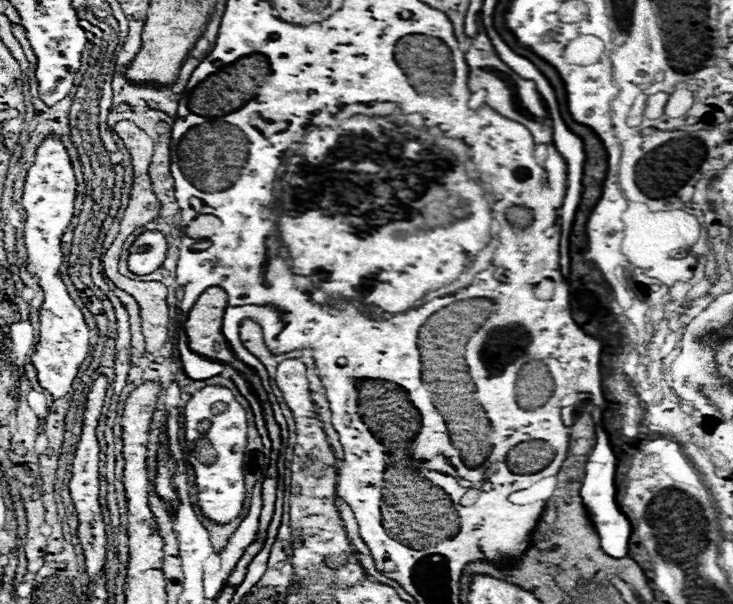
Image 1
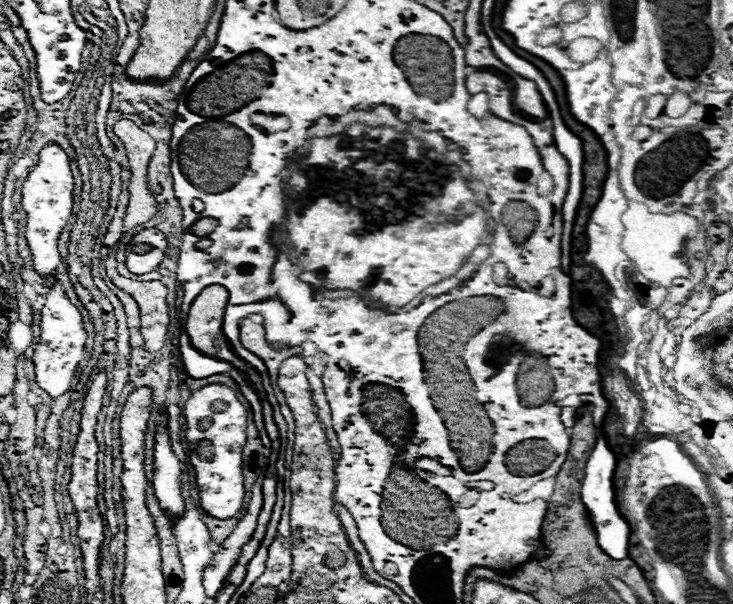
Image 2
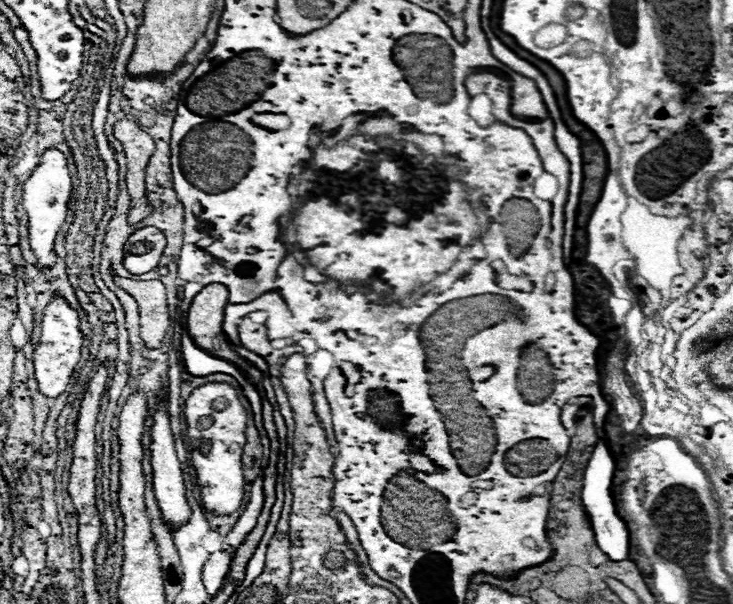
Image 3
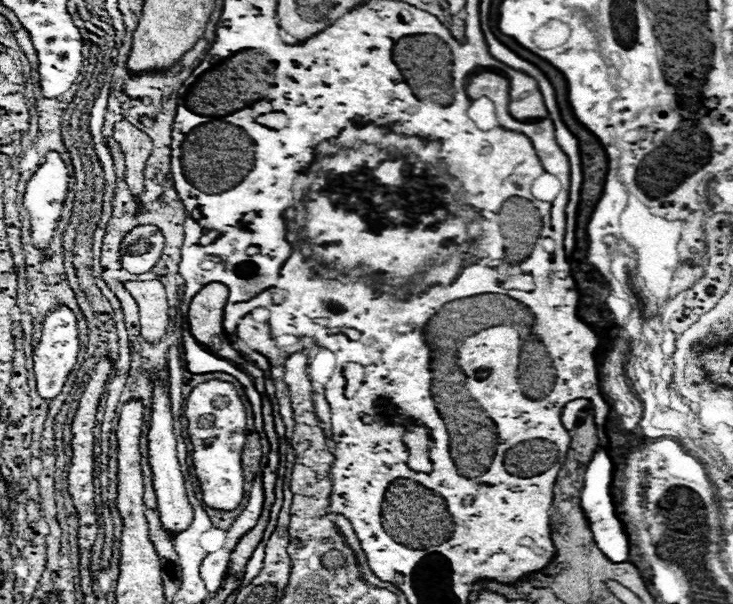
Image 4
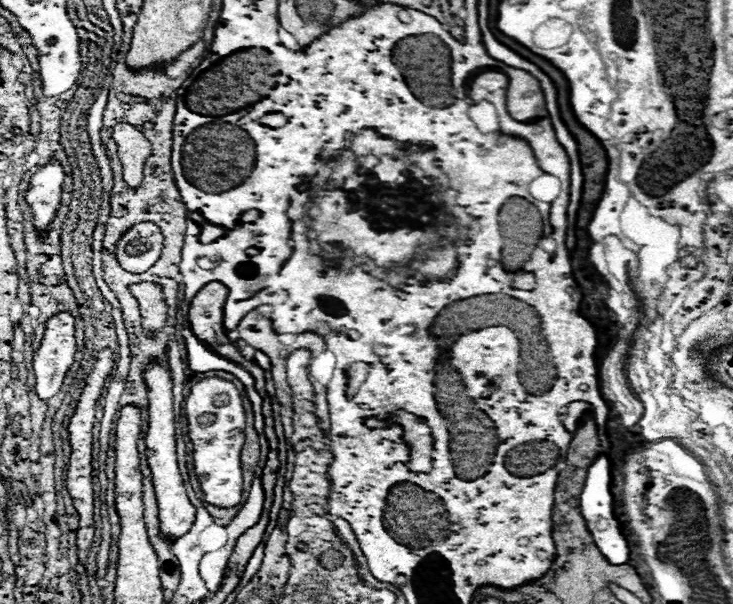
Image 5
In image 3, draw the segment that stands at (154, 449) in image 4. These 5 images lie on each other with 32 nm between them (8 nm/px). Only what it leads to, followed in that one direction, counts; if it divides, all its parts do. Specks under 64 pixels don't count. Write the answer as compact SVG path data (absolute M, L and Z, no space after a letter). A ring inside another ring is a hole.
M160 404L156 408L150 450L152 450L152 470L154 470L154 492L156 492L156 500L158 500L158 506L160 506L162 514L164 514L164 520L174 530L180 524L184 524L184 520L188 520L190 508L188 508L186 496L184 496L184 480L182 480L180 462L176 458L176 450L174 450L174 438L172 438L172 432L170 432L170 414L166 410L166 404Z

